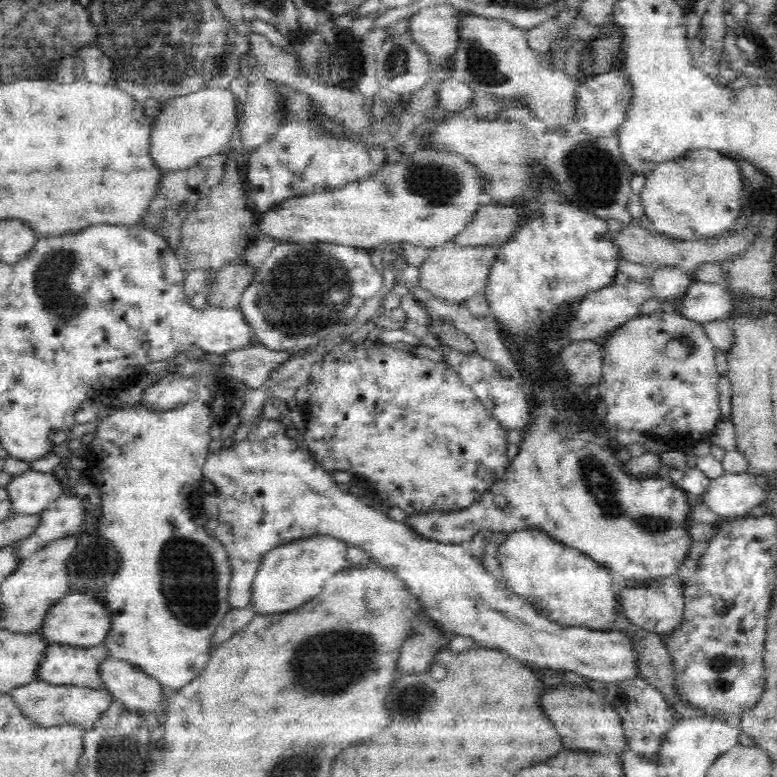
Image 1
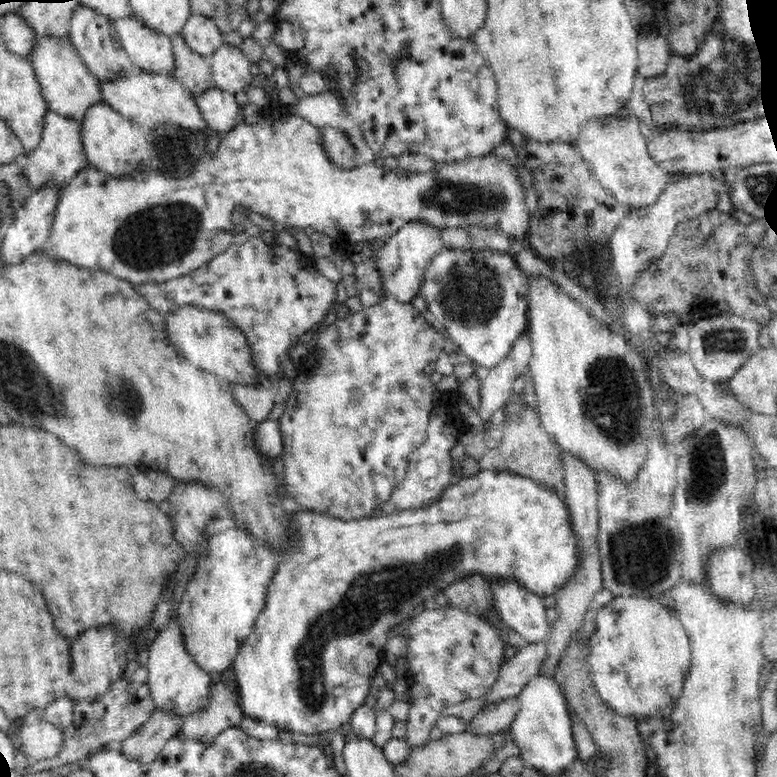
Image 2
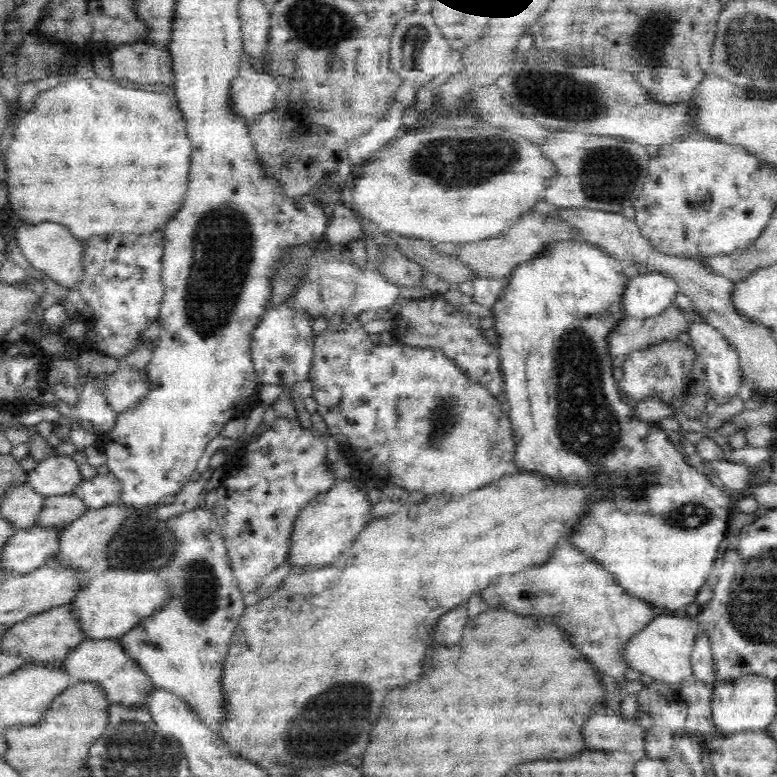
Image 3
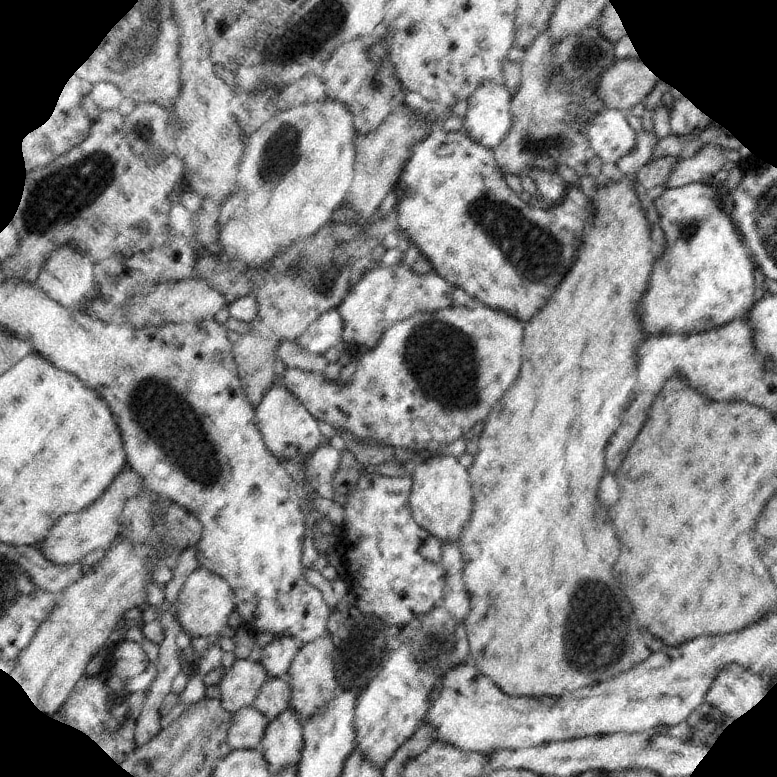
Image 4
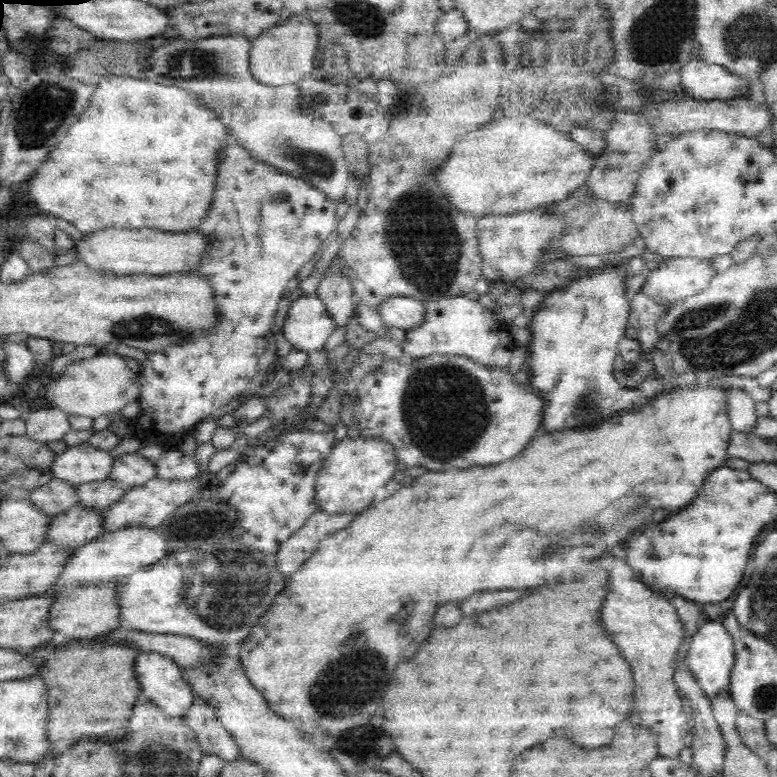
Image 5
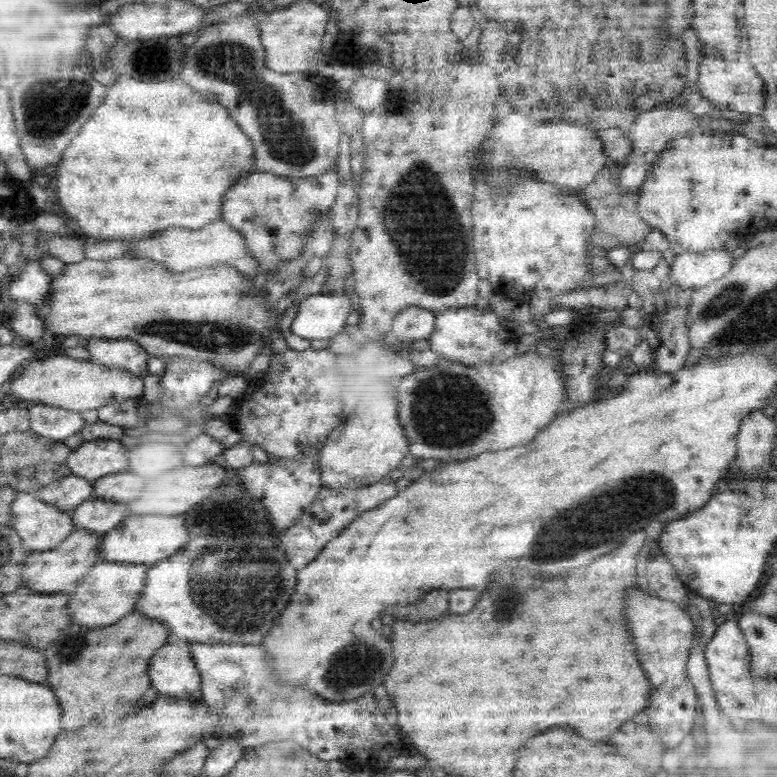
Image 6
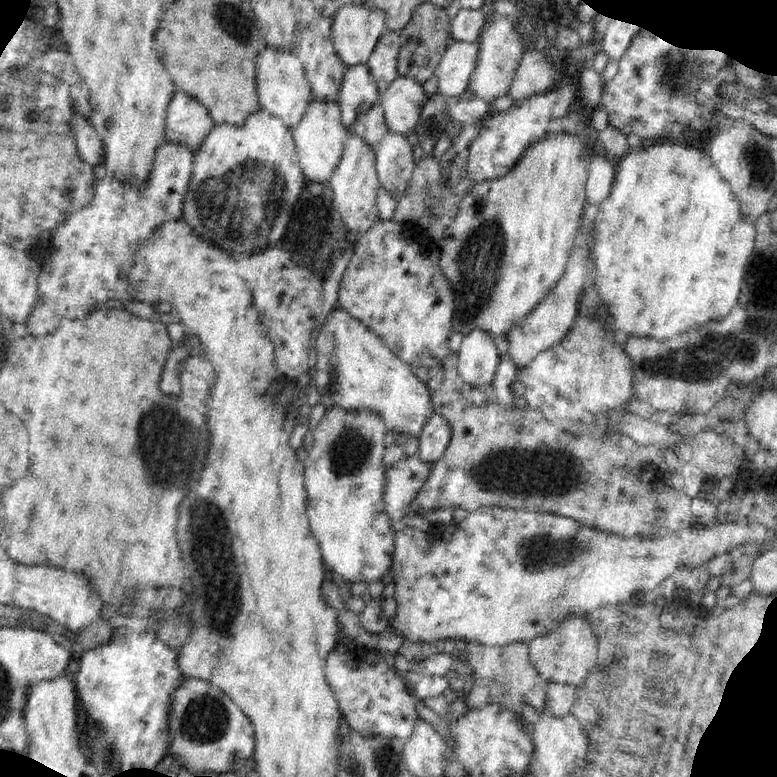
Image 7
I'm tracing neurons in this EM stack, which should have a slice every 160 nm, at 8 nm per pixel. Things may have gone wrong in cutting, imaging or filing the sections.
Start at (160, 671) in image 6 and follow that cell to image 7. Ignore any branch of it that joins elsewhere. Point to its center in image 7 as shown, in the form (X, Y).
(187, 125)

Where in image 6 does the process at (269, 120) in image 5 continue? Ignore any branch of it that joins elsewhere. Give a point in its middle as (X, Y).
(296, 137)

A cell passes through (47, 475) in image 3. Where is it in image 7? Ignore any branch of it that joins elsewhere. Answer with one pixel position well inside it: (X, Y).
(403, 102)

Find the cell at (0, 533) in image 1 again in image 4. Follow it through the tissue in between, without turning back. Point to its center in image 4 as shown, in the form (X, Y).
(275, 693)

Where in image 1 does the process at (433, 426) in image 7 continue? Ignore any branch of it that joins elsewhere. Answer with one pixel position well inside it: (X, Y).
(305, 291)

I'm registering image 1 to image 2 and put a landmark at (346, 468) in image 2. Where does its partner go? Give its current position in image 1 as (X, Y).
(458, 445)

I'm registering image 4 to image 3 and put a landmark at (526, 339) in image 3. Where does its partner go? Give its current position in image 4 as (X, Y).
(441, 252)

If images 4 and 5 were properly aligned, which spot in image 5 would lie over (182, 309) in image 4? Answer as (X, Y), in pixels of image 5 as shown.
(314, 180)

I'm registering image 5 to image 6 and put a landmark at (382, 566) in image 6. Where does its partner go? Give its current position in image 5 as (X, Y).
(382, 566)

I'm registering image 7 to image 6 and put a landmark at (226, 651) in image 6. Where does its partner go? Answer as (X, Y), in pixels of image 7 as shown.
(184, 157)

